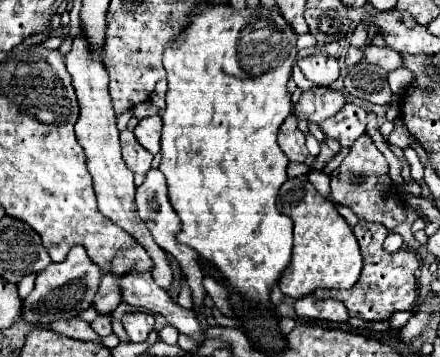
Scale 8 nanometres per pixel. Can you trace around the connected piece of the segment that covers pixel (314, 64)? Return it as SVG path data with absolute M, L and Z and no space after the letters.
M317 52L313 56L307 56L303 60L297 62L297 66L301 68L301 72L311 78L315 84L323 84L323 86L331 86L337 78L339 78L339 64L337 58L325 54L325 52Z

